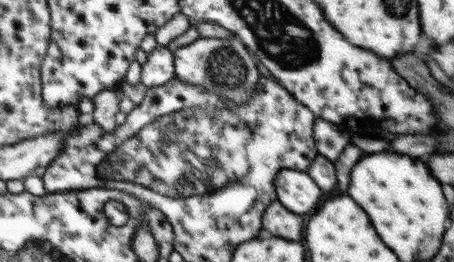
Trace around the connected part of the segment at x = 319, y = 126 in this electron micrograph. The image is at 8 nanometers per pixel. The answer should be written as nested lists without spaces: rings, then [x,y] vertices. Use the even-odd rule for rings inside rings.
[[[315,119],[313,131],[316,150],[332,162],[350,143],[349,135],[338,125],[325,120]]]

